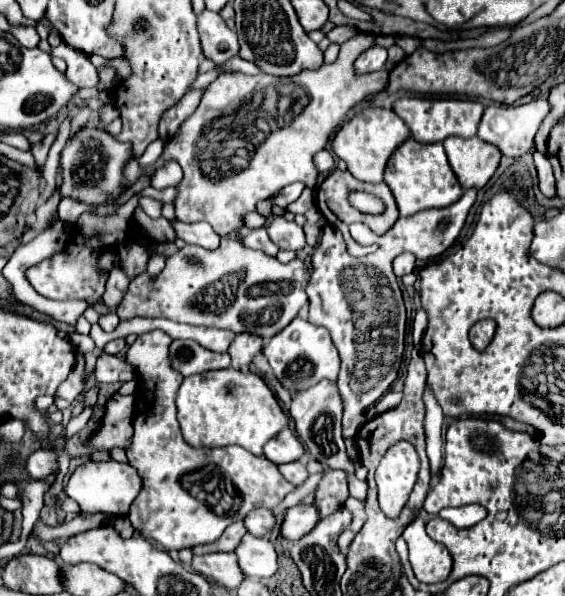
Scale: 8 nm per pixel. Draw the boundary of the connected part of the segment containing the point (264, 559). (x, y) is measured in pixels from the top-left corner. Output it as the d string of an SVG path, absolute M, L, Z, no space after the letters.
M247 533L245 541L241 541L235 553L247 577L265 579L265 577L275 575L279 569L279 553L269 539L261 539L261 537Z

